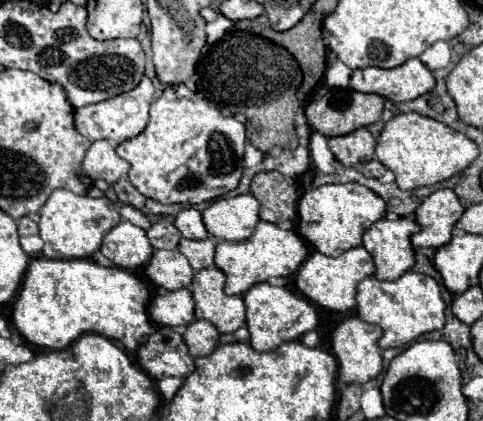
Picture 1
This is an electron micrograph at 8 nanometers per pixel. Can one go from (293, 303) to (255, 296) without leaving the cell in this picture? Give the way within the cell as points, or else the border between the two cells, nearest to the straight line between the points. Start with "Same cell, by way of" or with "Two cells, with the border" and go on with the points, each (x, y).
Same cell, by way of (276, 295)

